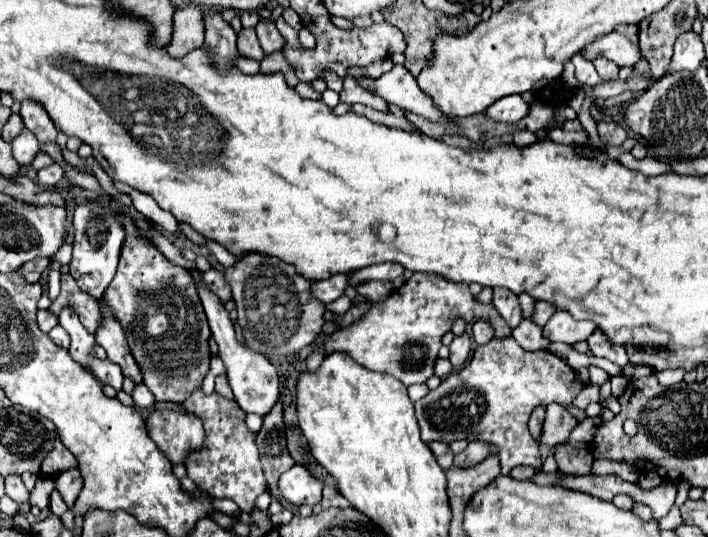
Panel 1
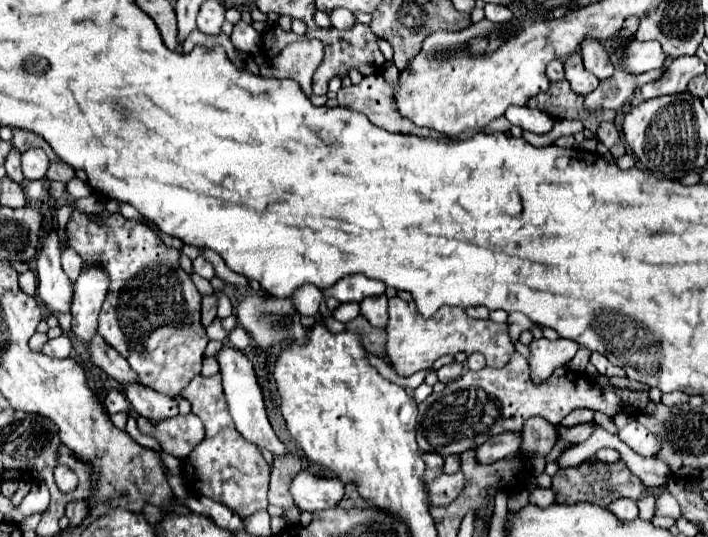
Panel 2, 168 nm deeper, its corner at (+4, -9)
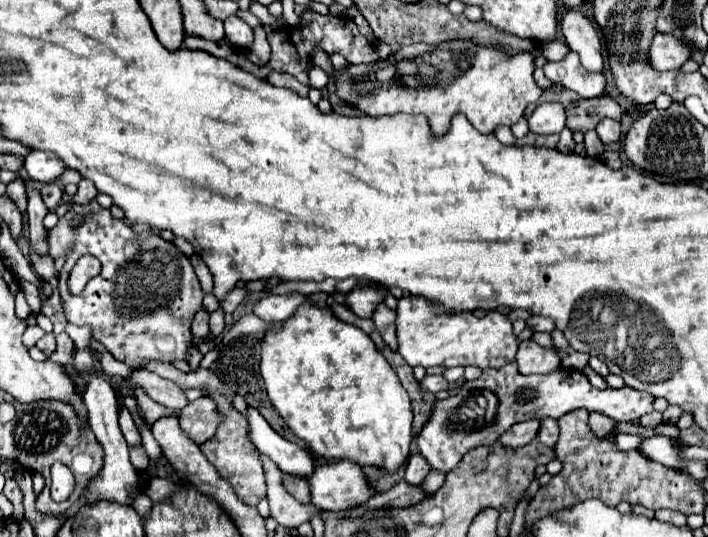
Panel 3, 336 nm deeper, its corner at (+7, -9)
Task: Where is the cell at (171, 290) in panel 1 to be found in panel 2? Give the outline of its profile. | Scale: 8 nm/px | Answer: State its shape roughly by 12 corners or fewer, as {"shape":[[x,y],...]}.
{"shape":[[74,211],[108,271],[98,333],[176,399],[202,369],[200,299],[142,221]]}

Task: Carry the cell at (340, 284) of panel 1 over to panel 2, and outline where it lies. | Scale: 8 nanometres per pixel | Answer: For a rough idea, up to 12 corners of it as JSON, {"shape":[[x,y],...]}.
{"shape":[[302,285],[294,305],[302,315],[316,315],[324,299],[316,285]]}

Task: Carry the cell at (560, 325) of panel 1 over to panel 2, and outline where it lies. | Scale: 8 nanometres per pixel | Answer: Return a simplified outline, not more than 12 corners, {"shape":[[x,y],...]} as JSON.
{"shape":[[546,337],[530,343],[532,379],[544,381],[566,365],[580,345]]}

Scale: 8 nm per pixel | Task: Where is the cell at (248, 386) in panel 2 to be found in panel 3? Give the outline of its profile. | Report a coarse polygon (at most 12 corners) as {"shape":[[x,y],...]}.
{"shape":[[247,407],[249,437],[283,473],[309,479],[315,459]]}

